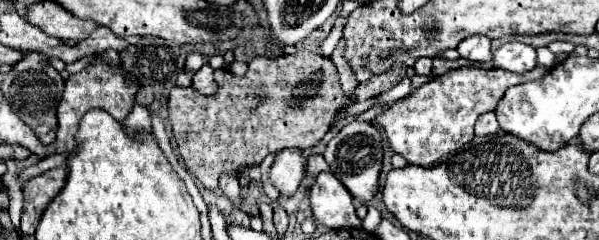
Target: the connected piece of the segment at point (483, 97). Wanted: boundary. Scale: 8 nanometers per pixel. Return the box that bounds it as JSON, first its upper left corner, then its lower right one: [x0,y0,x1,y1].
[372,65,550,167]

